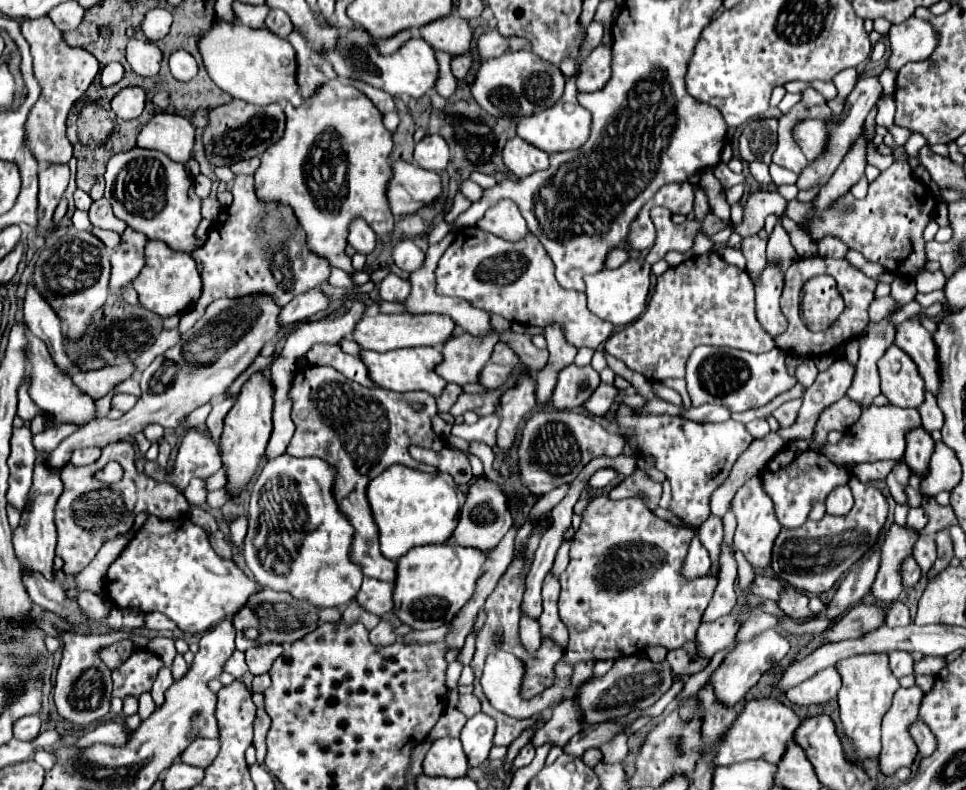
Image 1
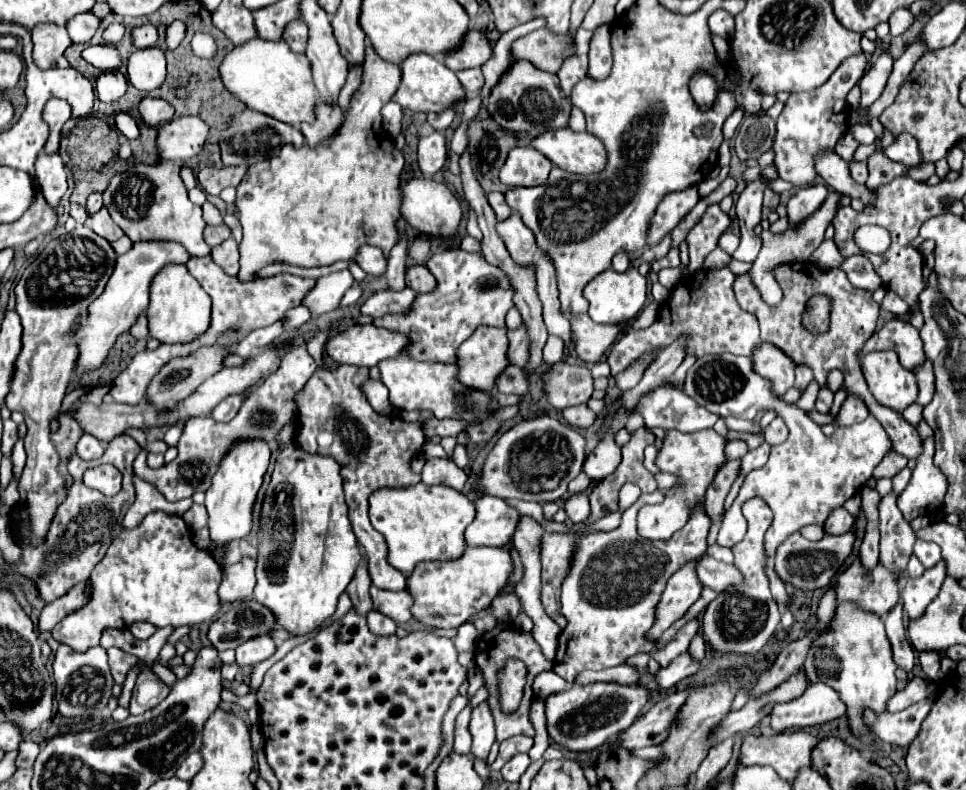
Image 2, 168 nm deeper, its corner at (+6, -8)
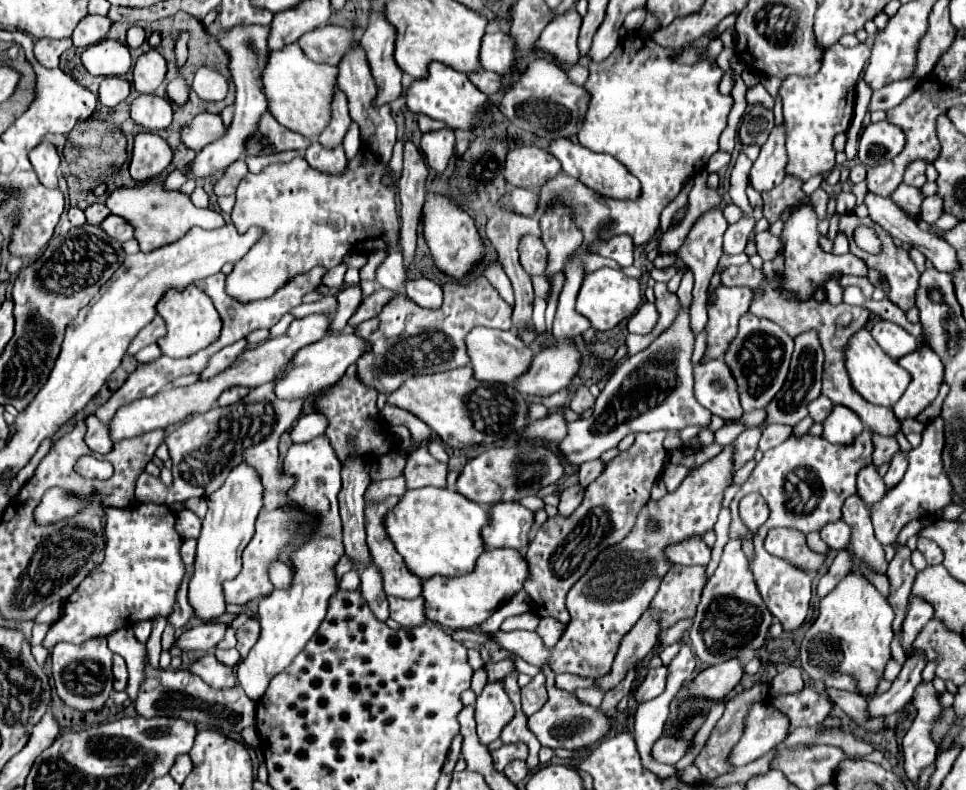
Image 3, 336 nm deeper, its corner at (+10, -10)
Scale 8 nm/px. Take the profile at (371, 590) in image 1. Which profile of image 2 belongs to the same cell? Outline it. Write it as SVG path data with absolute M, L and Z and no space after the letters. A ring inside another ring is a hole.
M372 587L370 589L374 607L380 609L380 613L394 619L398 625L408 623L412 619L410 607L412 607L412 595L408 591L382 591Z

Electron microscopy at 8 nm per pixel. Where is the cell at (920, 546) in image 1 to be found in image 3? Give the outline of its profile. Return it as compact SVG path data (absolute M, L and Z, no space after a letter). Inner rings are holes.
M920 537L920 539L918 539L918 551L924 555L924 559L926 559L928 565L938 565L938 563L942 563L942 559L944 559L940 547L938 547L934 541L930 541L930 539L922 539L922 537Z

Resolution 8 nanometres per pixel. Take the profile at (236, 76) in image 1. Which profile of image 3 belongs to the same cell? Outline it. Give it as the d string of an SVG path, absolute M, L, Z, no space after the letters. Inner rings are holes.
M294 43L286 45L284 49L270 51L260 73L262 91L268 101L268 111L280 125L288 127L290 131L300 133L308 139L318 137L328 123L332 91L336 89L336 71L338 69L332 65L312 63Z

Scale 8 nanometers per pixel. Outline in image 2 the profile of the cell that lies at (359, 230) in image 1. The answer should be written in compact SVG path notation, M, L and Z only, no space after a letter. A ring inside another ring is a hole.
M366 245L366 247L360 249L360 253L358 253L358 257L356 257L356 263L358 263L368 275L382 277L388 261L386 261L382 249L376 249L376 247L372 247L372 245Z

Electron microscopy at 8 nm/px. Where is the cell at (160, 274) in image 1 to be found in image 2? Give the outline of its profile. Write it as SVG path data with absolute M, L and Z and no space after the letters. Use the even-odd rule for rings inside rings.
M168 265L154 277L150 287L150 305L146 311L150 321L150 337L162 343L194 341L200 333L204 333L204 329L208 329L210 307L210 295L198 285L188 269L184 265Z

